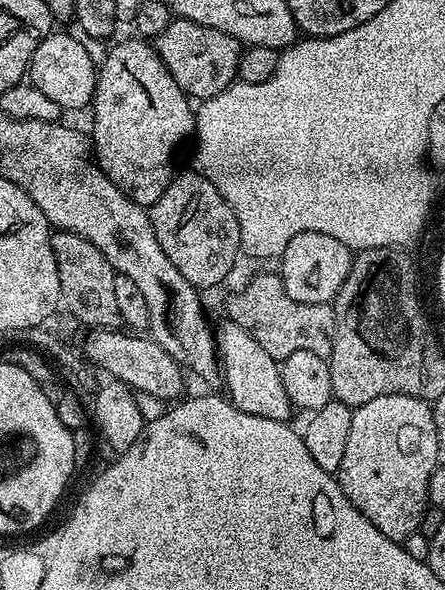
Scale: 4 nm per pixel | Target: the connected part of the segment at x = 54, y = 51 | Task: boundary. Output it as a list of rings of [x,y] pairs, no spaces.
[[[66,32],[47,34],[34,48],[32,63],[28,66],[27,77],[31,85],[44,93],[49,100],[60,106],[61,111],[80,110],[91,107],[92,98],[96,94],[96,75],[98,64],[90,58],[80,39],[70,36]]]

